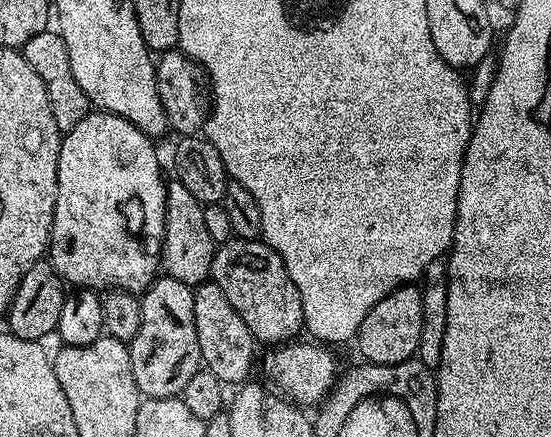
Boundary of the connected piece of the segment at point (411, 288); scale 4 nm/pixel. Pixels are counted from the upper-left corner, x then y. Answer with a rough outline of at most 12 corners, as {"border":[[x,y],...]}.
{"border":[[395,288],[362,318],[360,355],[397,364],[417,355],[422,292]]}

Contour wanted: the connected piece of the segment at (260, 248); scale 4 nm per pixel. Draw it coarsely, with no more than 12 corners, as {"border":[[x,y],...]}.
{"border":[[233,238],[210,280],[261,345],[304,328],[302,298],[263,239]]}

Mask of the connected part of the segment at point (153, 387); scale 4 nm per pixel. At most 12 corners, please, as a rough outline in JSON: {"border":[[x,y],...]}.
{"border":[[144,289],[128,350],[141,397],[179,397],[202,368],[193,289]]}

